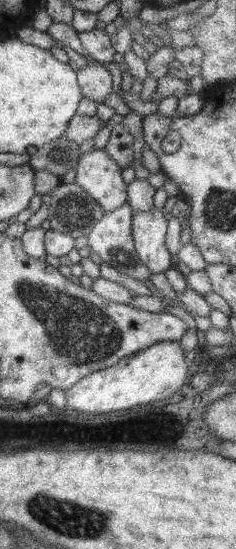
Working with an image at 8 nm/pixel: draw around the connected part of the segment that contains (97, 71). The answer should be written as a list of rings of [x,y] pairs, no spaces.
[[[88,61],[77,70],[77,85],[82,97],[102,103],[104,96],[111,92],[110,73],[104,66]]]

